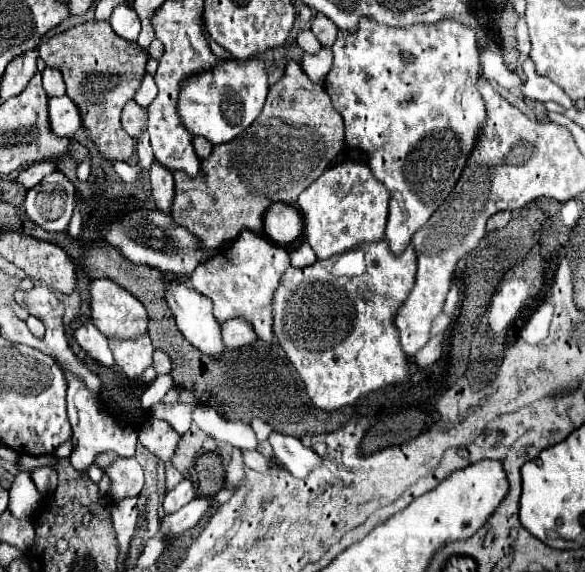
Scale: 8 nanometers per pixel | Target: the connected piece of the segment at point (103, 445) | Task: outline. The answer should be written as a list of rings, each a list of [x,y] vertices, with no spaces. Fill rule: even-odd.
[[[65,372],[67,378],[67,414],[69,414],[69,422],[73,428],[73,452],[71,452],[71,464],[73,468],[83,476],[87,472],[87,468],[95,462],[95,456],[105,452],[105,450],[119,450],[117,454],[121,456],[133,456],[135,454],[135,446],[137,446],[137,432],[131,426],[123,426],[119,422],[115,422],[111,416],[107,416],[99,402],[91,396],[91,392],[85,388],[85,384],[71,376],[69,372]]]

